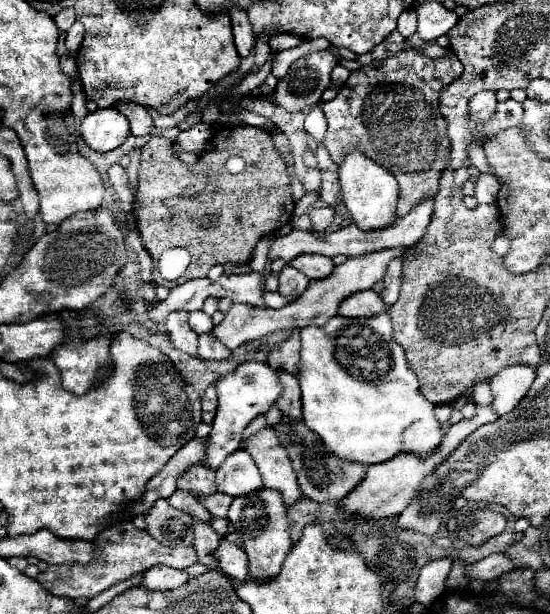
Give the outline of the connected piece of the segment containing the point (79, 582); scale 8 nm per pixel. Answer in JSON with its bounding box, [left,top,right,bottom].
[38,520,196,598]

